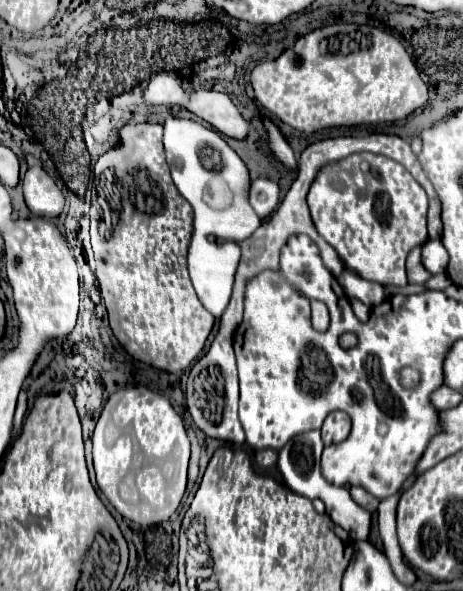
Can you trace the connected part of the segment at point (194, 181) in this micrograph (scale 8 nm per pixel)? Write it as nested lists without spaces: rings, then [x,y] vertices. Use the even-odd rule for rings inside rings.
[[[169,116],[165,120],[165,154],[171,168],[173,183],[181,196],[193,206],[193,236],[187,254],[189,276],[201,304],[219,320],[229,304],[233,276],[239,264],[239,242],[249,238],[261,220],[249,204],[249,170],[239,156],[199,156],[201,148],[215,148],[211,128]]]

